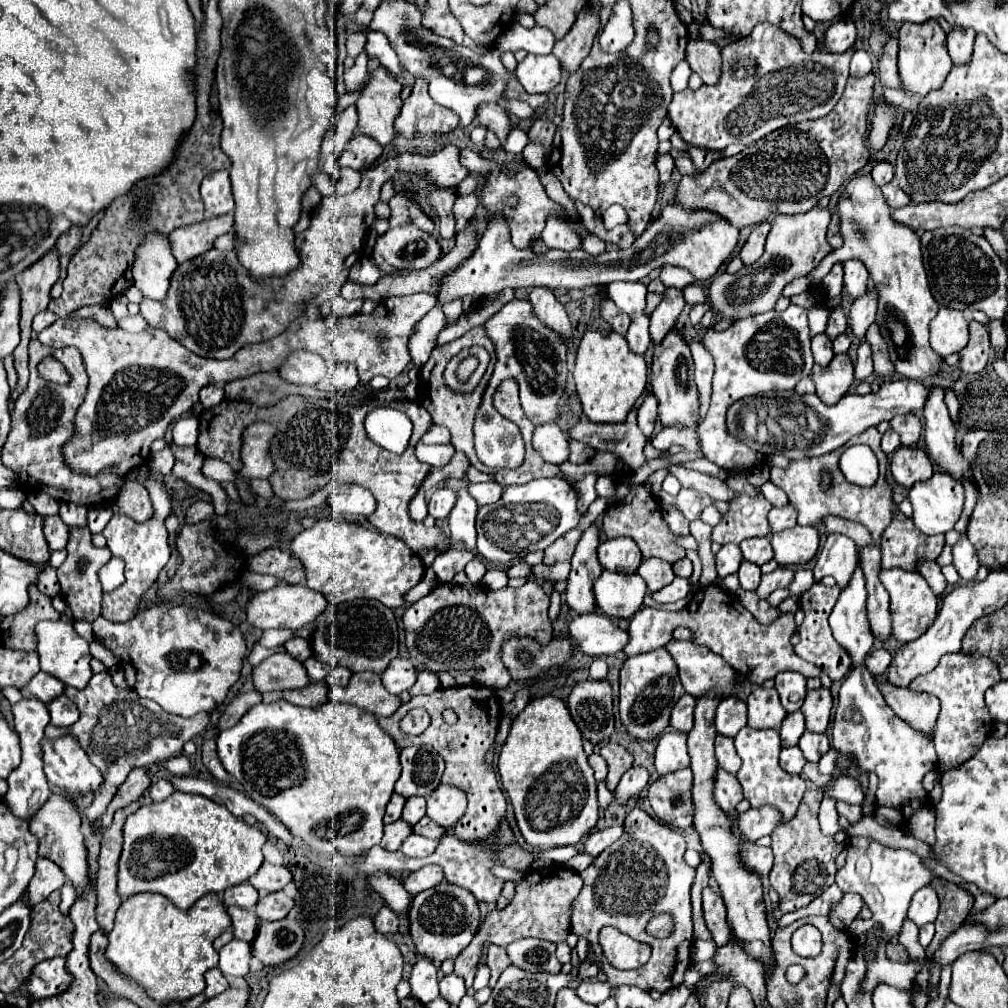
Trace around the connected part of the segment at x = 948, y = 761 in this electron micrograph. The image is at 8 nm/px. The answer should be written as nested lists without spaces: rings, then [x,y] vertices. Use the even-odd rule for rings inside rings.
[[[955,652],[945,654],[937,664],[937,668],[933,668],[929,674],[921,674],[909,684],[911,690],[935,694],[941,702],[941,710],[933,728],[935,750],[939,756],[937,766],[939,772],[961,766],[967,758],[971,758],[979,750],[983,740],[991,734],[993,722],[983,702],[983,694],[989,686],[997,684],[999,680],[1001,680],[999,666],[987,656],[971,656],[965,652]]]

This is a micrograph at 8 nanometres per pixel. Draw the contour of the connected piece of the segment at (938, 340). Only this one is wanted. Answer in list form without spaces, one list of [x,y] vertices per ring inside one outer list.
[[[945,306],[939,308],[931,322],[931,348],[945,358],[947,354],[959,352],[963,346],[967,346],[967,340],[969,330],[963,312]]]

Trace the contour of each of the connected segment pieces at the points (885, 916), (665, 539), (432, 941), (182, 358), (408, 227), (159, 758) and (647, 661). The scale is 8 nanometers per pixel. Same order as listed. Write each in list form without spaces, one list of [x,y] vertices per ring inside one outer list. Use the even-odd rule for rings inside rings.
[[[854,836],[848,841],[847,864],[837,872],[835,882],[843,892],[857,892],[873,912],[873,920],[879,922],[887,934],[895,936],[901,932],[909,900],[919,888],[927,886],[931,878],[935,876],[914,852],[886,847],[870,837]]]
[[[641,484],[639,486],[631,486],[631,492],[635,492],[635,498],[629,504],[617,504],[617,506],[611,506],[611,508],[605,510],[603,524],[601,524],[601,532],[605,534],[605,538],[631,536],[637,542],[643,558],[657,556],[657,558],[663,558],[663,560],[667,560],[671,564],[681,560],[681,558],[685,558],[687,550],[677,546],[677,536],[669,530],[655,496]]]
[[[441,882],[427,892],[421,892],[411,902],[411,938],[417,952],[433,962],[457,958],[457,954],[469,946],[479,928],[479,908],[473,894],[449,882]]]
[[[417,292],[417,294],[409,294],[409,296],[387,298],[387,300],[379,302],[379,306],[375,308],[375,312],[369,314],[369,316],[365,316],[365,314],[353,314],[353,316],[343,316],[343,318],[335,318],[335,320],[333,320],[331,316],[321,316],[321,318],[317,318],[317,320],[309,320],[307,316],[299,316],[299,318],[295,318],[295,320],[291,322],[291,326],[289,326],[283,334],[279,334],[279,336],[275,336],[275,338],[271,338],[271,340],[267,340],[267,342],[259,342],[259,344],[245,346],[245,348],[241,348],[241,350],[239,350],[233,358],[229,358],[229,360],[209,360],[209,358],[197,356],[197,354],[189,352],[185,346],[181,346],[179,342],[175,342],[165,330],[159,330],[159,328],[147,328],[147,330],[141,332],[141,334],[131,334],[131,332],[125,332],[123,328],[105,328],[105,326],[101,326],[99,322],[95,322],[95,320],[61,320],[61,318],[57,318],[51,326],[47,326],[43,332],[37,334],[39,342],[41,342],[41,344],[47,344],[47,346],[55,346],[55,348],[61,348],[61,346],[75,346],[75,348],[81,352],[83,366],[85,366],[85,372],[87,372],[87,376],[89,376],[87,396],[85,396],[83,404],[79,406],[79,414],[77,414],[77,418],[75,418],[75,434],[73,434],[71,442],[67,442],[67,446],[65,446],[67,460],[69,460],[71,468],[73,468],[75,472],[81,472],[81,474],[97,474],[103,466],[117,466],[119,474],[125,474],[125,472],[131,470],[131,468],[143,466],[143,464],[149,460],[147,456],[149,456],[149,446],[151,446],[151,442],[157,440],[157,438],[163,438],[163,434],[165,434],[167,426],[171,424],[171,420],[179,418],[181,414],[187,414],[187,412],[199,402],[199,390],[201,390],[203,386],[207,386],[207,384],[223,384],[223,386],[225,386],[227,382],[237,380],[237,378],[249,378],[249,376],[253,376],[253,374],[257,374],[257,372],[277,370],[277,366],[279,366],[279,364],[285,360],[285,356],[287,356],[289,352],[293,352],[293,350],[309,350],[309,352],[317,352],[317,354],[323,356],[325,360],[335,360],[335,362],[339,362],[339,360],[347,360],[347,362],[353,362],[353,364],[357,366],[357,372],[359,372],[361,382],[369,382],[373,376],[385,376],[385,378],[391,380],[391,378],[399,376],[399,374],[405,370],[405,366],[411,362],[411,356],[409,356],[409,352],[407,352],[407,340],[409,340],[409,336],[411,336],[411,332],[413,332],[415,322],[421,320],[421,318],[423,318],[423,316],[425,316],[435,304],[437,304],[437,298],[435,298],[433,294],[419,294],[419,292]],[[379,336],[385,336],[387,340],[381,342]]]
[[[403,224],[389,228],[383,236],[377,238],[373,248],[375,264],[383,272],[397,270],[421,270],[431,266],[441,254],[435,238],[415,224]]]
[[[109,672],[95,674],[91,682],[87,684],[87,688],[83,690],[67,686],[63,694],[77,704],[81,718],[73,726],[69,726],[69,730],[45,728],[45,734],[47,736],[59,736],[65,732],[75,734],[81,746],[87,750],[91,762],[99,766],[99,770],[103,770],[105,784],[99,788],[99,798],[95,798],[93,806],[89,806],[85,812],[87,820],[93,820],[93,822],[103,814],[103,810],[115,796],[111,794],[111,790],[115,790],[115,786],[121,786],[125,782],[131,768],[169,760],[171,756],[181,752],[183,742],[201,734],[209,724],[209,714],[197,714],[193,718],[179,718],[161,710],[155,702],[147,698],[139,698],[133,690],[115,688]]]
[[[665,646],[651,652],[643,652],[625,660],[621,668],[621,694],[619,694],[619,712],[621,722],[627,732],[639,740],[653,740],[669,726],[669,714],[677,700],[685,694],[675,660]]]

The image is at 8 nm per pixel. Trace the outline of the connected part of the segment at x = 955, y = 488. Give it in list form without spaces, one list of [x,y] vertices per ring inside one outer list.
[[[935,472],[929,480],[925,482],[917,482],[909,494],[907,494],[909,502],[913,504],[913,522],[915,526],[927,534],[927,536],[935,536],[935,534],[945,534],[949,530],[953,530],[955,522],[961,516],[963,510],[963,484],[955,478],[951,478],[951,474],[947,472]]]

